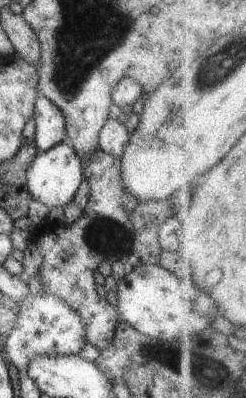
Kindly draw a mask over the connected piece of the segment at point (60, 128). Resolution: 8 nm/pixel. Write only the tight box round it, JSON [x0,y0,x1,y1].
[33,96,66,150]

